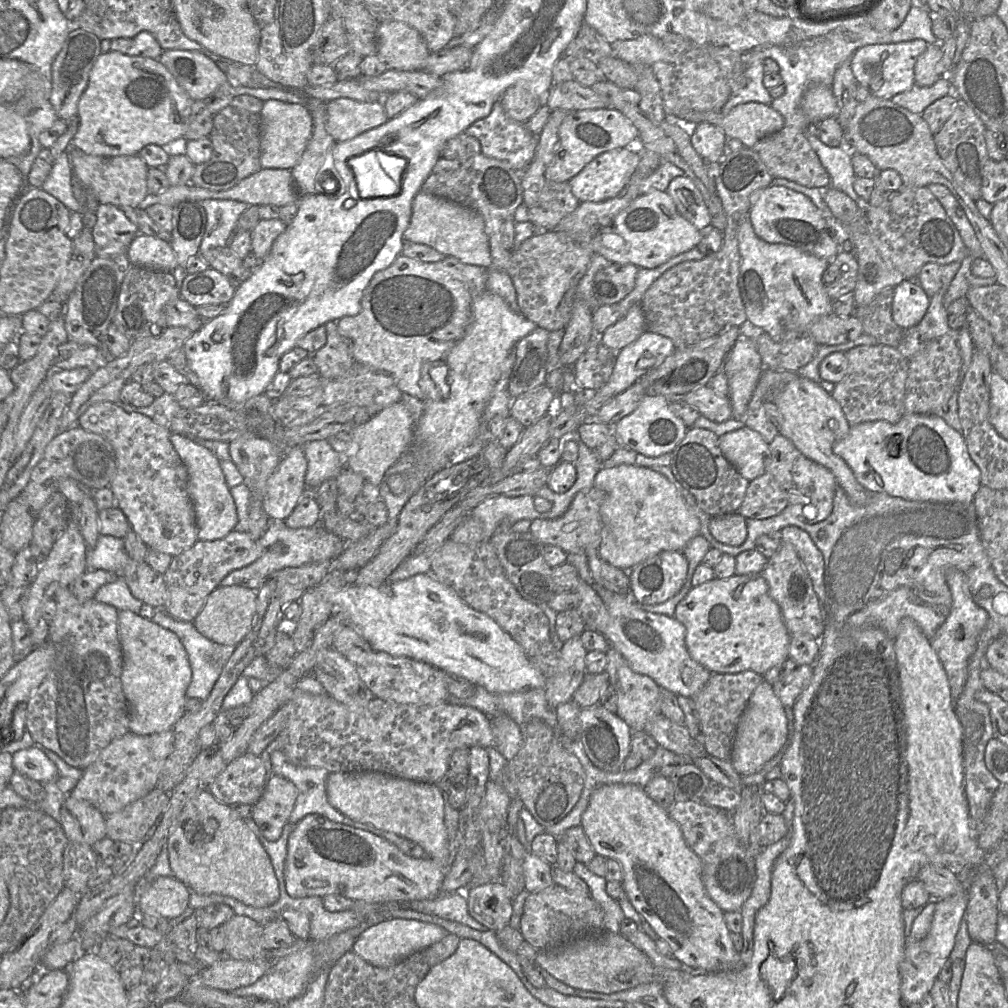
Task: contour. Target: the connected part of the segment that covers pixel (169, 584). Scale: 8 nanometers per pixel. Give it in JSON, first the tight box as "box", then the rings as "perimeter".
{"box":[156,531,262,623],"perimeter":[[[231,531],[226,537],[220,540],[214,540],[214,541],[197,541],[194,546],[192,546],[190,549],[186,550],[183,552],[181,555],[173,557],[172,562],[169,566],[169,569],[166,571],[164,574],[164,580],[166,582],[166,587],[167,587],[167,602],[166,602],[166,607],[165,609],[156,609],[156,610],[165,610],[165,612],[173,617],[176,620],[183,621],[183,622],[190,622],[192,623],[194,619],[197,617],[197,615],[200,613],[202,610],[204,604],[206,603],[208,597],[211,595],[213,591],[215,591],[221,584],[222,580],[231,572],[235,570],[239,570],[242,568],[245,568],[252,563],[254,563],[257,559],[259,559],[262,555],[262,550],[261,550],[261,542],[260,540],[256,540],[252,538],[249,532],[238,532],[238,531]]]}

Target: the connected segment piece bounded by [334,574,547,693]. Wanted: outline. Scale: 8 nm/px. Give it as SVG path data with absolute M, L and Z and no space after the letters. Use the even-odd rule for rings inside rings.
M417 574L401 581L385 581L378 587L356 586L334 596L334 613L342 614L373 649L395 657L408 657L433 665L481 686L491 693L545 688L547 677L531 662L522 646L487 614L470 607L432 574Z

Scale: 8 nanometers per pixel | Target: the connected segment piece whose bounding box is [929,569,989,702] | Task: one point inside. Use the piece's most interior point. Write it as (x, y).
(955, 641)

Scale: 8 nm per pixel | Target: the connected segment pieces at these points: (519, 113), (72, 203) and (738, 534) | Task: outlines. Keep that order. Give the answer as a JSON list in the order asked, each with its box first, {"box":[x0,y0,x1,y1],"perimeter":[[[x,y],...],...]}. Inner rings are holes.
[{"box":[500,85,541,123],"perimeter":[[[521,85],[508,87],[500,102],[508,117],[521,123],[529,120],[541,107],[540,98]]]},{"box":[41,152,80,212],"perimeter":[[[62,152],[54,161],[51,172],[41,188],[63,203],[70,212],[80,212],[71,186],[72,167],[68,152]]]},{"box":[710,513,748,546],"perimeter":[[[740,513],[713,517],[710,522],[713,537],[726,545],[740,546],[748,535],[746,518]]]}]

